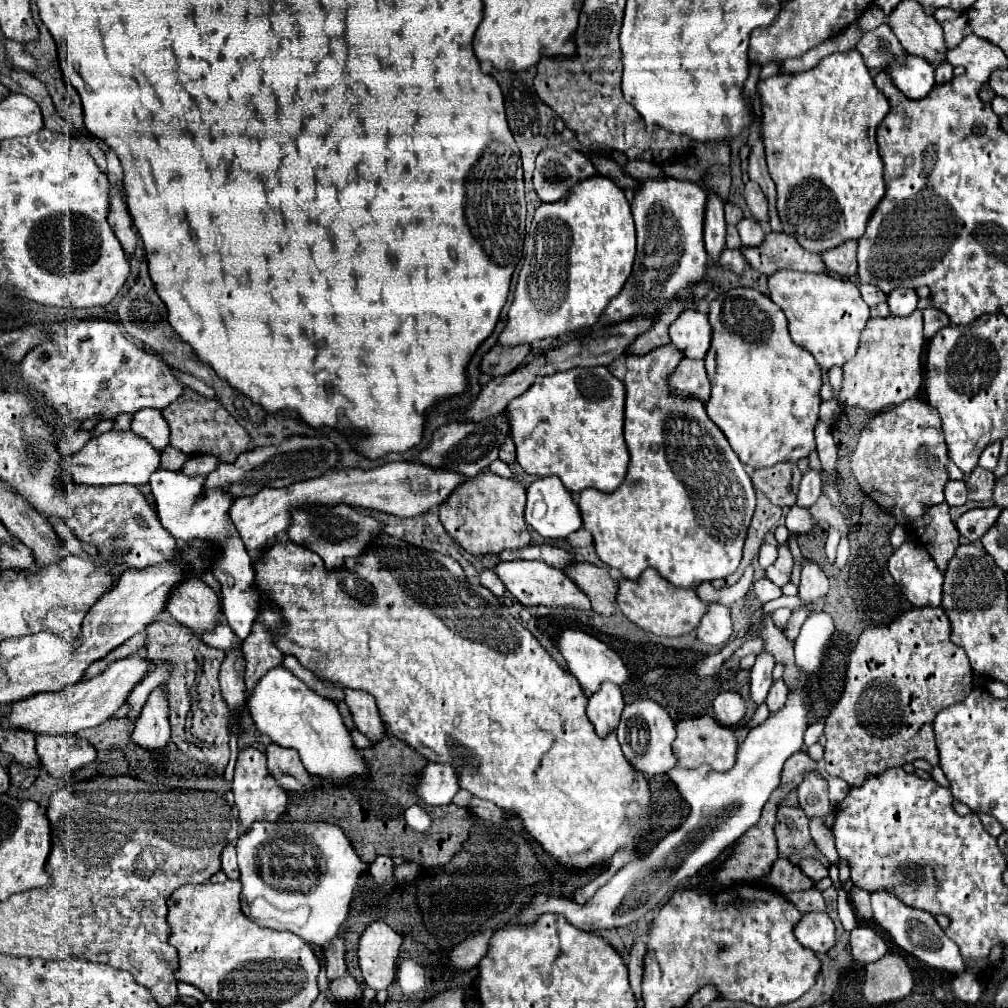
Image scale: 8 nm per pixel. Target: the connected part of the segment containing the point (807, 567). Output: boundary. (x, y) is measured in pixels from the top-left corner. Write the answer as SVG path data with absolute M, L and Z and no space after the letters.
M805 560L803 568L801 568L801 584L799 584L799 596L807 602L827 594L829 590L829 582L825 572L821 570L821 566L813 560Z

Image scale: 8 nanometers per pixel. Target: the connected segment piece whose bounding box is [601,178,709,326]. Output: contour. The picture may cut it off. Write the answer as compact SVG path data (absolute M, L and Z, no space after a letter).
M663 178L659 182L641 180L641 188L631 204L637 228L637 256L633 272L621 290L621 296L609 304L609 312L601 316L601 324L613 326L637 316L651 316L663 300L675 296L687 284L707 278L707 252L703 244L705 190L689 180Z

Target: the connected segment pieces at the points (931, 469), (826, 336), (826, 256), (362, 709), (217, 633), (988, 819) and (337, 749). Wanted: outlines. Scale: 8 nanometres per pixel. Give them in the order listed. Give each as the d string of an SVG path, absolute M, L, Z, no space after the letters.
M909 398L893 406L893 410L871 418L861 430L857 448L849 458L851 472L863 492L881 508L889 510L901 526L905 518L917 518L927 506L943 502L943 488L949 482L947 462L949 454L941 418L937 410L921 398Z
M779 270L767 280L769 298L785 312L791 338L809 350L823 372L849 362L859 348L861 334L869 320L869 306L863 302L859 288L827 272L793 272Z
M847 240L839 248L831 248L821 254L829 272L839 276L853 276L857 274L857 240Z
M343 688L343 694L345 694L345 704L351 710L355 728L363 732L369 740L375 740L375 742L381 740L383 724L381 724L373 696L369 696L363 690L351 690L351 688Z
M219 625L211 632L198 633L198 636L205 644L223 651L240 648L242 644L228 625Z
M979 814L979 818L981 818L981 822L983 822L985 830L987 830L991 836L999 838L999 836L1003 834L1003 828L1001 828L1001 824L997 824L997 820L993 820L993 816L985 816L985 814Z
M275 666L259 678L255 688L249 690L247 710L261 734L269 736L279 746L295 748L299 752L309 774L341 782L351 776L367 774L367 768L363 768L363 758L355 752L349 730L345 728L335 702L303 684L285 666Z

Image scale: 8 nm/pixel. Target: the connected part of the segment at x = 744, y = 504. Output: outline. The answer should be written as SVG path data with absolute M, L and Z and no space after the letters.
M673 344L667 346L659 346L653 348L651 352L637 356L637 354L629 354L625 364L627 364L627 374L623 378L625 384L625 442L631 454L629 460L629 470L627 476L623 480L623 484L613 490L613 492L601 492L601 490L593 490L593 488L585 488L579 492L579 510L581 510L581 518L583 518L583 526L591 532L593 536L593 544L597 550L597 556L609 566L609 568L617 568L621 572L623 578L629 580L637 580L639 574L645 568L657 568L659 574L663 578L667 578L671 584L681 586L681 588L695 588L695 584L701 582L711 582L715 578L727 578L729 574L733 574L741 562L741 548L743 548L743 540L747 536L747 528L755 510L755 490L751 484L749 474L745 472L745 466L741 464L741 460L737 458L737 454L731 450L725 434L711 422L711 418L707 416L703 404L699 398L693 396L677 396L673 392L673 388L669 386L669 378L675 372L675 368L679 366L679 362L683 360L683 352L679 352Z

